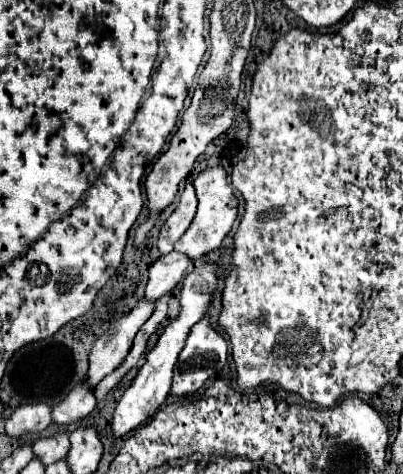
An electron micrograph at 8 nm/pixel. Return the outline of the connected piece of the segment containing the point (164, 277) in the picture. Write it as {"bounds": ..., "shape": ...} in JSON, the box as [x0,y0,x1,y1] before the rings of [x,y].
{"bounds":[145,251,191,299],"shape":[[[171,251],[169,255],[161,255],[157,261],[149,267],[149,283],[145,289],[145,295],[149,299],[157,299],[177,287],[177,283],[185,277],[187,269],[191,265],[191,259],[185,253]]]}

